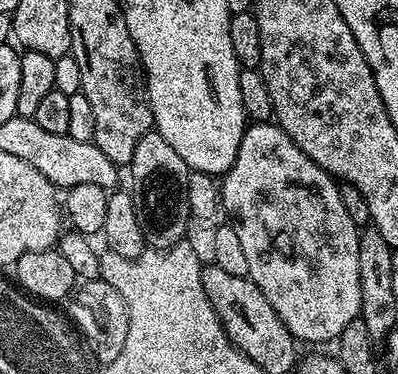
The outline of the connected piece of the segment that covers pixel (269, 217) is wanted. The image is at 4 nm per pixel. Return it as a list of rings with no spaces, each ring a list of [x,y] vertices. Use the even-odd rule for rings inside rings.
[[[256,122],[244,129],[241,148],[237,148],[237,160],[233,160],[233,164],[221,178],[221,206],[225,214],[232,218],[228,219],[233,223],[244,248],[249,263],[247,277],[253,280],[253,284],[257,284],[257,288],[261,288],[261,292],[265,292],[265,300],[269,300],[269,304],[273,304],[273,312],[277,312],[277,316],[281,316],[281,324],[285,324],[285,328],[289,328],[289,332],[296,340],[300,343],[334,343],[341,336],[341,332],[345,332],[346,326],[354,318],[360,317],[361,264],[357,264],[360,227],[353,224],[353,219],[349,216],[348,210],[345,209],[344,202],[341,201],[339,182],[331,175],[326,174],[320,166],[313,164],[313,160],[309,160],[309,156],[305,156],[305,152],[301,152],[301,148],[297,148],[297,144],[293,144],[293,140],[289,140],[289,136],[278,124]]]

